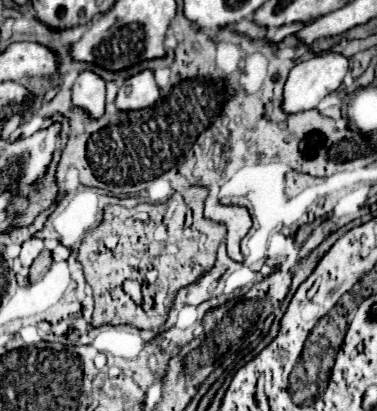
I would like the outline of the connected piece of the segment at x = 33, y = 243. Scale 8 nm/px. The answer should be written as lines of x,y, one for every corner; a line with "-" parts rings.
30,238
22,244
22,252
20,252
20,262
24,268
30,268
30,264
36,260
36,256
44,250
44,242
40,238

